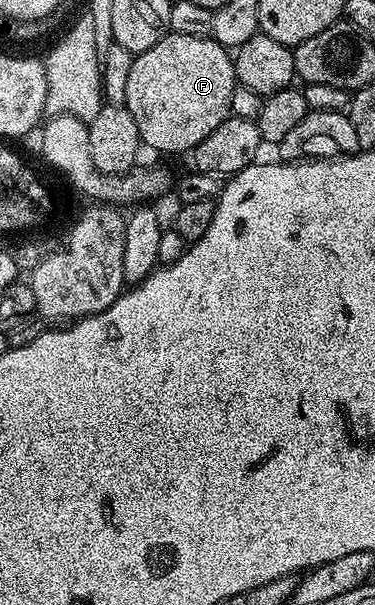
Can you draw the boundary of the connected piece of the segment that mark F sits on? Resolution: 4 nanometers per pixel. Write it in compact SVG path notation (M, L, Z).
M167 33L146 52L135 55L123 105L138 124L140 141L164 154L191 152L230 114L230 96L238 85L234 58L212 37Z

